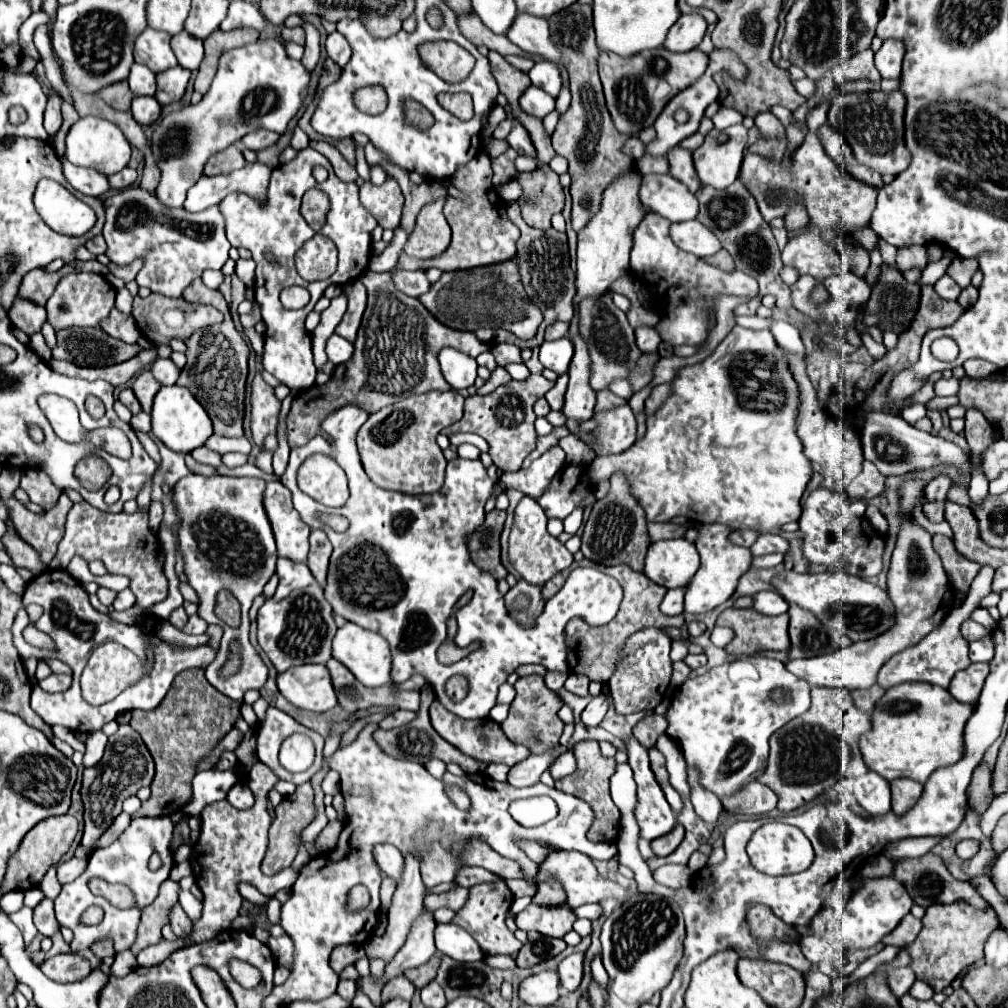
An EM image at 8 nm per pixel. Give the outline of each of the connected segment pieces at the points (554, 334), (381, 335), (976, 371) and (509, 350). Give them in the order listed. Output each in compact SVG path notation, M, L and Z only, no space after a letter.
M555 322L555 324L547 326L545 340L559 340L559 338L567 336L567 332L569 332L569 322Z
M367 270L365 274L361 274L359 280L367 288L369 302L361 330L355 340L355 352L345 364L345 376L341 364L335 368L327 384L301 390L301 394L293 400L291 412L287 416L287 438L291 448L305 446L313 436L321 434L323 418L347 404L355 404L367 414L373 414L413 394L429 390L449 390L451 386L445 382L437 362L437 354L447 346L461 350L469 356L479 356L481 352L489 350L489 346L479 342L473 332L457 332L443 326L427 312L427 308L417 298L409 298L397 292L389 272L377 274Z
M967 360L963 364L963 368L965 368L969 378L983 378L983 376L993 374L999 366L993 364L993 362L987 362L987 360Z
M503 342L503 344L497 344L497 346L491 346L491 352L493 352L495 360L497 360L497 366L507 366L511 362L515 362L515 364L521 362L521 352L513 344Z

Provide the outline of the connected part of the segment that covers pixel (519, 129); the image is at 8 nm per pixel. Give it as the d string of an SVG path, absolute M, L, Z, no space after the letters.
M515 118L513 120L513 130L509 132L507 136L507 142L509 146L513 146L515 150L519 150L519 154L527 154L527 156L537 156L533 144L531 144L531 138L529 138L529 132L525 130L525 126Z

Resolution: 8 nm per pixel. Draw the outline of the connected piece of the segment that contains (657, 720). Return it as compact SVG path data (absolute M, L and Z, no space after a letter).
M655 712L647 714L635 728L633 734L635 738L641 742L641 746L645 746L645 750L655 748L657 738L661 734L665 734L667 730L667 720L663 715L656 714Z

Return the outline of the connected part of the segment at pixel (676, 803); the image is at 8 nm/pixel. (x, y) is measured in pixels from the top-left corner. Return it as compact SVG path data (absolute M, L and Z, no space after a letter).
M665 784L665 786L663 786L663 792L665 792L665 796L667 796L669 806L675 810L675 814L679 814L679 812L681 812L681 808L683 808L683 800L681 800L681 796L677 794L677 790L675 790L673 786Z

